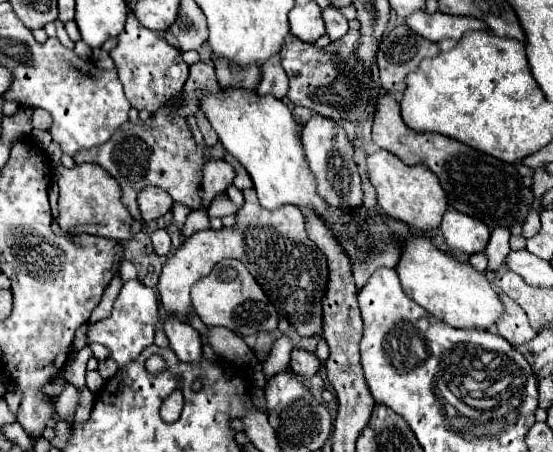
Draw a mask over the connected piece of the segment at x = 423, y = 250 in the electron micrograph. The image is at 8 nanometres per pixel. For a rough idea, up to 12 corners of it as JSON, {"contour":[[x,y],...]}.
{"contour":[[429,238],[397,264],[409,298],[453,328],[505,306],[485,274]]}

